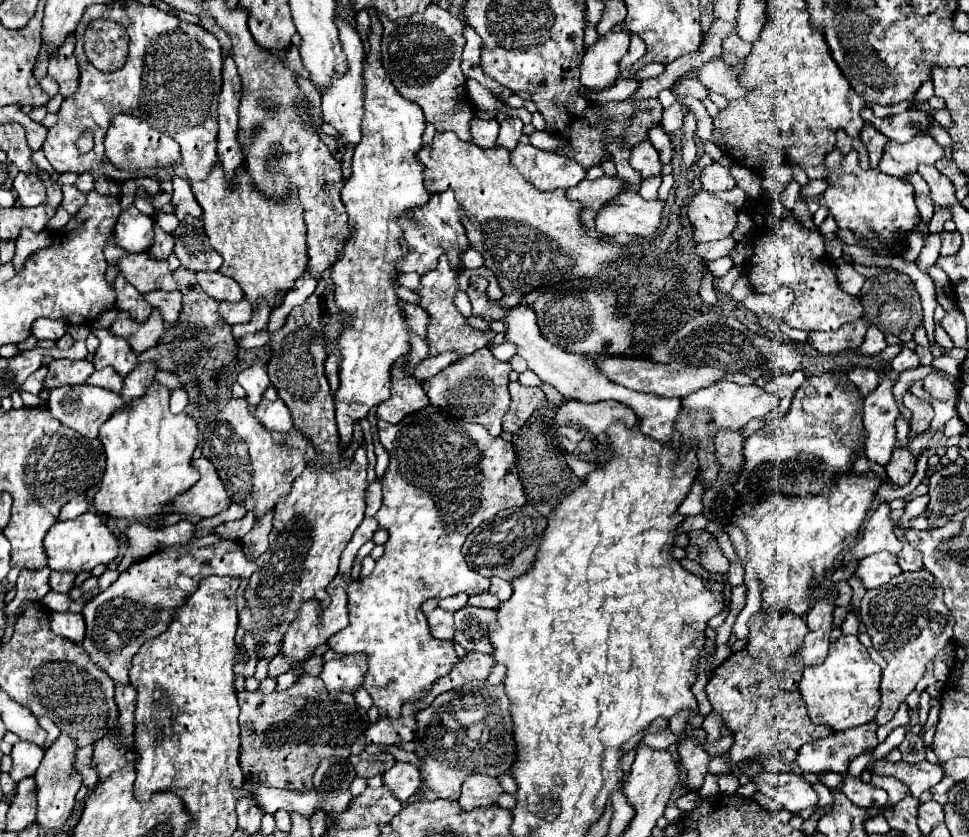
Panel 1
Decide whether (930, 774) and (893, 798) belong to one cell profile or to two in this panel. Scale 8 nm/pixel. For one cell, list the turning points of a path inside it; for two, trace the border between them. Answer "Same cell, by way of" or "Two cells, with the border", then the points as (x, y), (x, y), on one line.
Two cells, with the border (871, 776), (895, 777), (896, 779), (902, 781), (904, 785), (908, 785), (908, 789), (910, 789), (911, 793)

